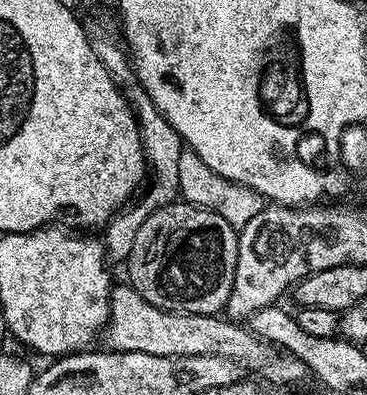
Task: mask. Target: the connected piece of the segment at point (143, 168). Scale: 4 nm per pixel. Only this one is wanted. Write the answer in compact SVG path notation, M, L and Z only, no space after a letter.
M124 86L117 90L115 96L119 98L119 103L125 104L127 115L131 115L133 120L135 143L139 143L139 179L135 179L131 187L127 187L125 199L119 199L119 203L115 203L115 207L111 207L111 210L117 215L125 206L131 207L135 209L136 220L142 221L157 208L166 207L178 198L178 162L183 142L141 87Z

